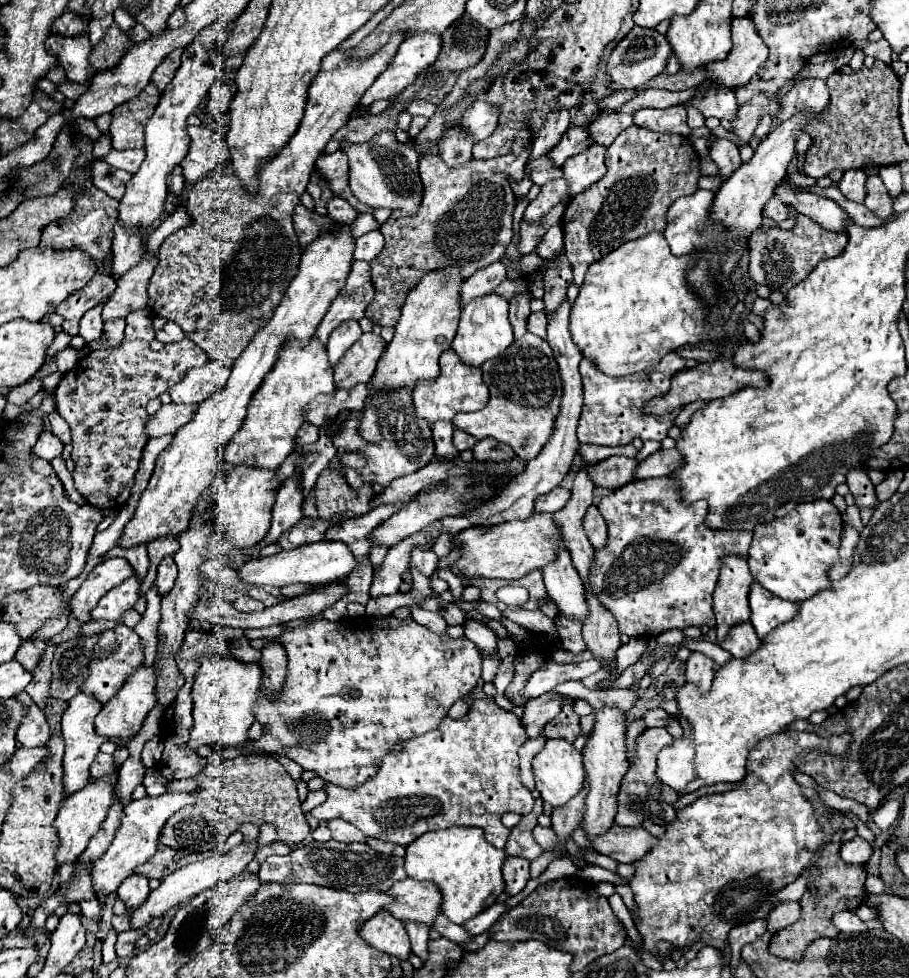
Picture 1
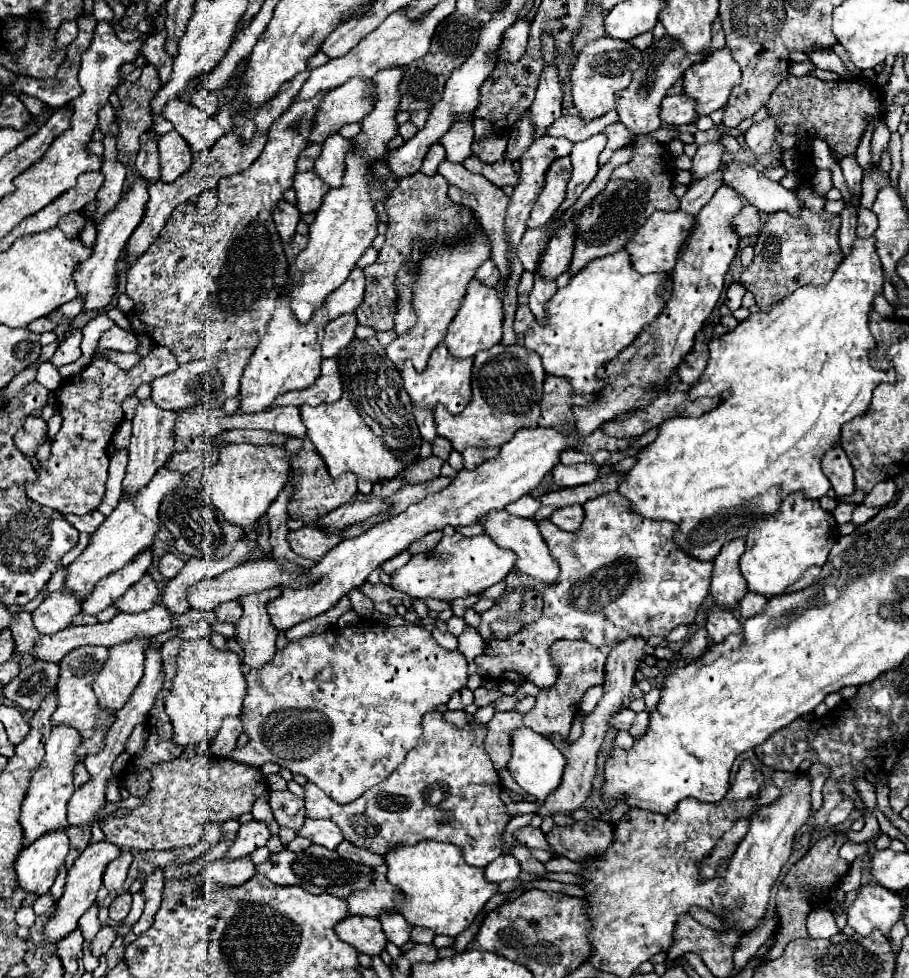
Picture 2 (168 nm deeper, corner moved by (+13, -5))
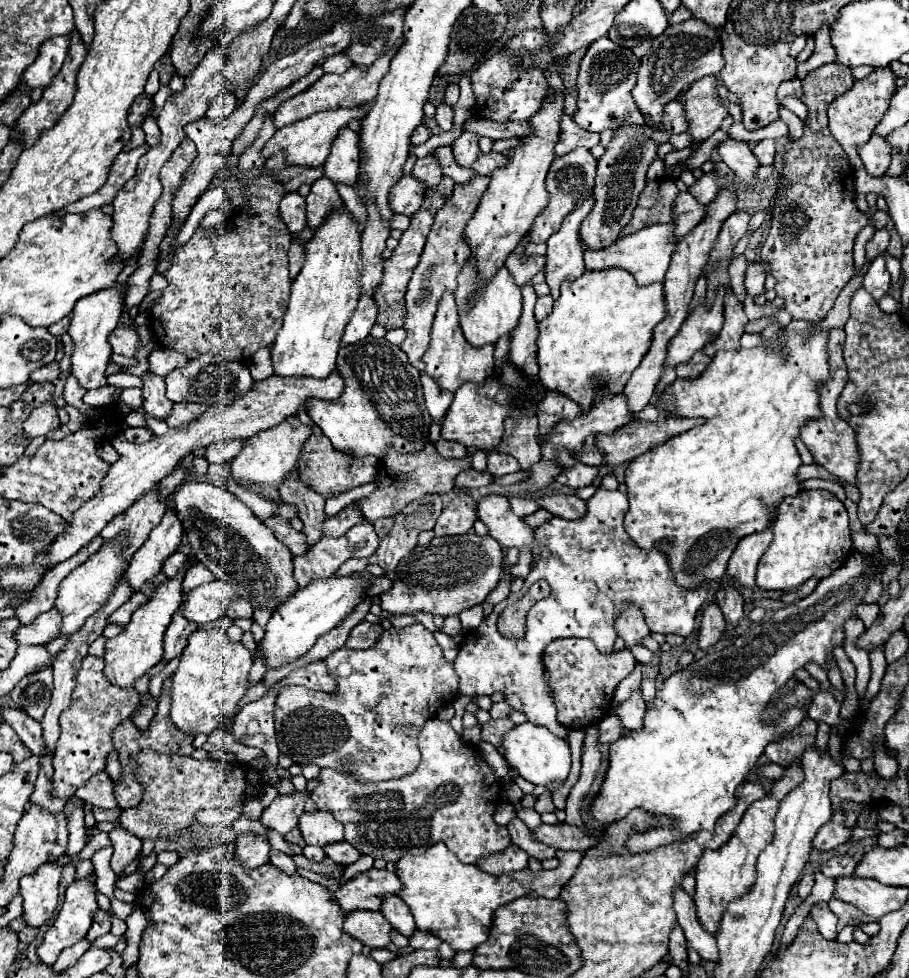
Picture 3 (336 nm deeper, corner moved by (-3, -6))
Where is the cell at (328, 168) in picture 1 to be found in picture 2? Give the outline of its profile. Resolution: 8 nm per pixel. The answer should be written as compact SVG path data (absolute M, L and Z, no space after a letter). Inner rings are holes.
M308 171L294 175L294 189L296 189L296 207L302 213L316 213L330 187L324 185L324 181L314 171Z

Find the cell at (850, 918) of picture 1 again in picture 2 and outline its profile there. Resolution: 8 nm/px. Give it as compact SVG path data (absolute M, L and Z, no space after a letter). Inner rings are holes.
M826 907L812 909L812 911L808 913L806 927L808 927L810 937L814 937L814 939L830 939L832 935L840 933L838 927L836 927L834 917L832 917L832 913L830 913L830 909L826 909Z

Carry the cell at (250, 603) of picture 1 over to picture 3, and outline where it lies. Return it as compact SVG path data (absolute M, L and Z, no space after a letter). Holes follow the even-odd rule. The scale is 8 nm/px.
M238 598L230 608L226 608L226 616L236 620L236 618L252 618L252 604L244 598Z

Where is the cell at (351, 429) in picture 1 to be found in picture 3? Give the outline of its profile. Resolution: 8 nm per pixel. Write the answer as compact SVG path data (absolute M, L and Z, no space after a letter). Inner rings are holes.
M364 338L364 342L342 346L338 352L338 372L344 376L344 392L340 400L336 402L324 402L324 400L312 400L308 404L308 414L318 424L324 436L330 438L332 446L344 454L350 454L354 458L366 458L376 456L378 460L384 460L390 450L400 450L400 446L420 446L420 440L428 436L432 418L424 406L422 396L422 384L420 384L420 372L412 368L406 354L390 344L386 338Z

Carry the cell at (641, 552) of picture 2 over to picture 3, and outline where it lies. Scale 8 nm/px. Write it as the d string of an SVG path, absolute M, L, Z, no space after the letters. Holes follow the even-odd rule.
M598 488L596 494L588 500L588 512L586 512L584 518L568 522L564 518L554 516L550 522L538 526L536 542L544 544L550 550L550 556L548 558L534 558L536 568L524 580L522 590L516 592L516 594L510 594L504 602L494 606L492 614L480 624L480 628L476 628L474 632L466 634L464 642L460 644L458 658L454 660L454 670L456 670L458 678L460 678L460 694L488 694L490 696L494 692L504 692L506 702L512 704L514 710L524 712L532 724L546 726L558 738L566 738L568 728L564 728L556 720L556 704L552 700L552 690L548 688L546 668L544 668L544 660L542 660L544 648L552 640L570 638L570 636L574 636L574 638L590 638L598 646L598 650L612 652L614 640L618 638L614 622L616 622L616 616L626 606L640 608L642 614L644 614L644 620L646 620L646 624L648 624L648 628L652 632L658 632L658 634L664 634L664 636L678 634L678 636L684 636L684 638L694 632L696 614L708 602L708 596L710 596L710 590L712 590L714 582L704 582L700 588L694 588L694 590L680 588L676 584L676 578L670 572L668 556L660 548L652 548L652 550L638 548L632 542L632 538L624 532L624 516L626 516L626 512L628 512L628 496L624 492ZM536 580L546 580L550 584L550 588L552 588L550 598L544 598L544 600L536 602L530 608L528 620L526 620L526 636L524 636L524 640L506 640L496 630L496 618L506 606L516 604Z

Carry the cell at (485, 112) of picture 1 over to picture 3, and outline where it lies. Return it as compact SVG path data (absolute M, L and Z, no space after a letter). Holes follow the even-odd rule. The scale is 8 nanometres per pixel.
M462 132L462 136L452 142L452 152L460 166L470 168L470 164L476 162L476 158L480 156L478 136L474 132Z

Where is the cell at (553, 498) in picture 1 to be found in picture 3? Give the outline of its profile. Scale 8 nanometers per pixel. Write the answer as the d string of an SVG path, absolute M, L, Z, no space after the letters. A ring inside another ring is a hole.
M510 498L510 506L512 506L512 512L518 516L528 516L528 514L534 514L536 510L540 510L540 506L534 498Z

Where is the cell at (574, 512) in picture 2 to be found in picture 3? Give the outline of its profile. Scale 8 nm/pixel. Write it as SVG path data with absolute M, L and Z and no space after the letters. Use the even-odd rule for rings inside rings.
M552 494L552 496L536 498L536 502L542 508L550 510L554 516L564 518L564 520L580 520L580 516L584 516L584 510L586 510L586 502L582 498L578 498L576 494L572 494L572 496Z

